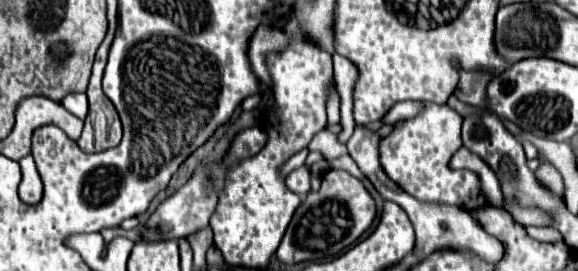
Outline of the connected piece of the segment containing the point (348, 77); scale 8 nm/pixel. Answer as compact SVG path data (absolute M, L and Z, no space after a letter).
M334 53L334 81L336 81L336 89L340 93L342 99L342 133L338 135L340 143L346 143L354 131L354 117L352 117L352 87L354 81L358 77L358 69L354 67L354 63L338 53Z

